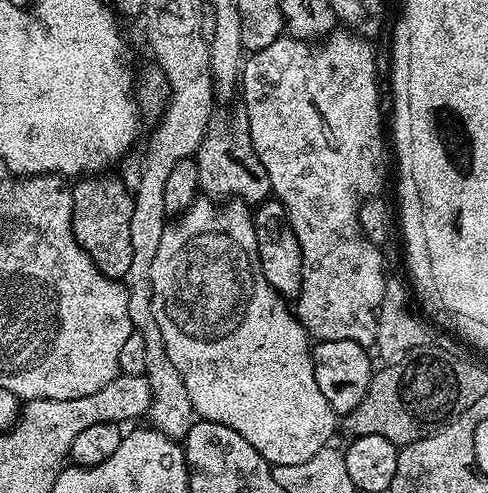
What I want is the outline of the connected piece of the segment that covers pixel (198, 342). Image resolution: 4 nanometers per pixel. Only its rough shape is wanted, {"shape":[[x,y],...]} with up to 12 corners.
{"shape":[[248,205],[166,225],[155,321],[198,419],[272,467],[332,443]]}

